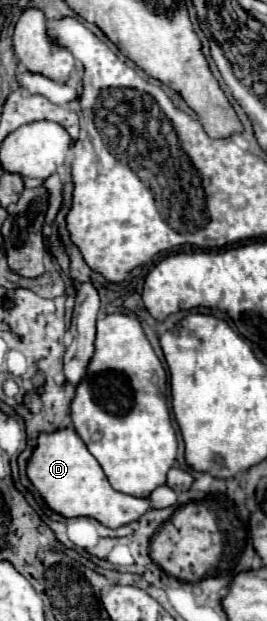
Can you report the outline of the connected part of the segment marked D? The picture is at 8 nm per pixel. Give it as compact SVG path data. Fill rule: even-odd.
M59 429L59 431L53 431L53 433L41 433L39 435L39 445L37 445L37 449L33 451L33 455L27 463L27 475L33 481L33 485L37 487L37 491L41 493L41 497L45 499L45 503L53 511L61 513L63 517L81 517L81 515L85 515L85 517L97 519L105 527L117 529L119 525L127 525L127 523L137 521L141 515L145 515L151 509L149 497L125 495L125 493L119 493L111 487L111 483L109 483L107 475L103 473L99 461L89 453L87 445L83 443L83 439L77 435L75 429Z

